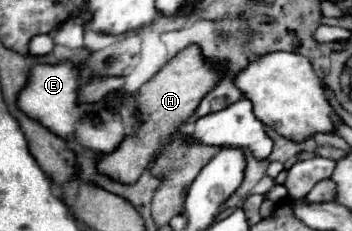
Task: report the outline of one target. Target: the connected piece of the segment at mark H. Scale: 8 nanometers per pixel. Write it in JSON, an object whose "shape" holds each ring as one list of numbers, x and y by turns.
{"shape":[[196,45,182,49,142,87,138,95,138,113,140,117,150,115,150,119,140,121,140,129,136,135,128,135,126,141,122,141,122,145,114,153,104,155,98,161,98,169,122,183,134,183,146,169,148,161,154,159,154,155,158,153,162,141,174,131,178,131,178,127,194,113,198,101,216,85,216,79,216,73,202,61,200,49]]}

